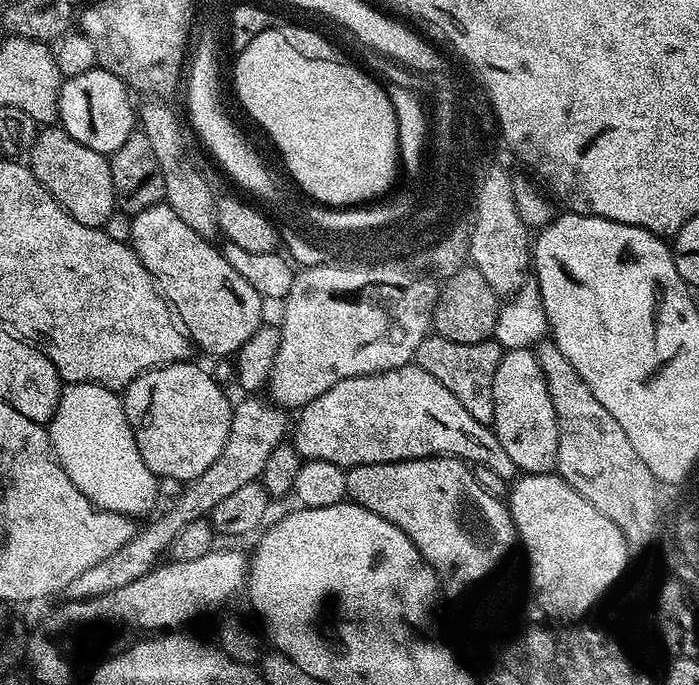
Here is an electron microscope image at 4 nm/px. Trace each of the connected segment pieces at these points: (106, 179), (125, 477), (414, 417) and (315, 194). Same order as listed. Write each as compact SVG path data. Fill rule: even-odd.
M60 126L45 127L37 135L30 153L30 167L38 178L38 182L42 182L42 186L46 186L48 193L74 219L82 222L82 226L90 226L91 228L103 228L106 218L110 218L110 214L117 211L116 199L114 198L114 178L110 178L108 161L109 157L105 153L98 150L90 150L90 146L82 146L82 142L70 138L70 134L65 132L63 127Z
M69 384L61 391L60 405L54 418L47 425L48 438L56 459L66 470L70 482L82 490L97 508L105 512L117 512L129 518L147 517L156 504L156 484L158 478L142 462L138 442L132 433L130 422L124 413L123 399L113 389L103 388L100 384Z
M417 364L392 368L390 371L377 372L374 375L343 379L342 382L335 383L326 394L304 405L297 416L299 416L299 424L297 427L296 425L293 427L292 445L303 459L324 460L334 462L336 465L343 468L349 468L354 465L390 464L394 461L419 460L422 457L428 456L453 456L467 463L493 470L498 477L509 482L517 479L520 474L518 467L511 461L510 454L506 453L501 442L498 441L495 431L489 425L480 423L476 418L471 417L471 415L463 409L462 402L459 402L458 398L455 398L454 394L446 389L446 386L442 386L432 374L428 374Z
M268 27L264 32L253 38L249 45L235 58L234 72L236 68L236 80L234 87L238 90L240 107L245 113L252 115L262 127L268 131L270 139L276 143L276 148L280 151L280 156L284 159L284 164L288 167L287 175L313 201L327 206L360 206L365 202L375 201L392 184L392 179L396 176L396 164L398 168L398 153L400 143L398 142L398 126L396 125L395 108L392 105L389 93L385 85L379 79L373 78L364 68L353 63L349 68L339 68L338 66L314 66L312 60L298 58L294 52L287 49L287 45L280 41L278 27Z

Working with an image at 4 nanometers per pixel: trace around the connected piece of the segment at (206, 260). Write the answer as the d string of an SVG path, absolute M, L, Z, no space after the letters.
M165 202L132 216L132 248L156 280L160 295L172 306L189 341L208 356L235 357L262 326L264 297L226 262L213 241L186 226Z

